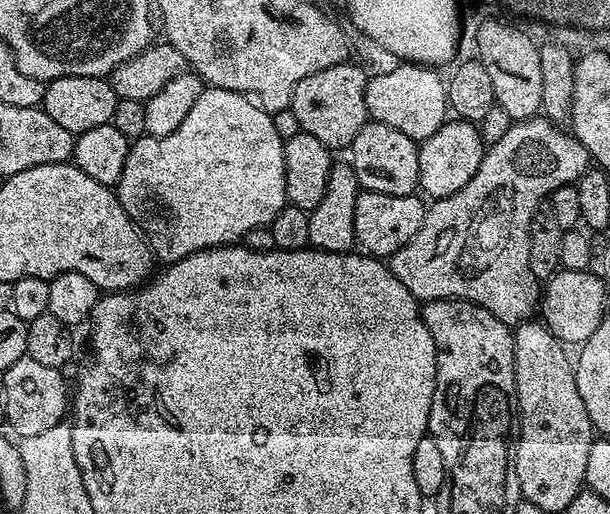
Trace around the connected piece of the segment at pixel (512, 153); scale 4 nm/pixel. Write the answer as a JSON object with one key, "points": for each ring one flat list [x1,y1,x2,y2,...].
{"points":[[531,118,528,120,513,121,508,130,508,134,504,134,504,138,500,138,496,143,489,145,485,149,480,166,476,170,476,174,472,174,472,178,460,190,456,190,456,194,444,197,443,200,434,200,426,209,426,217,424,224,420,226,420,230,416,230,416,238,412,238,412,242,408,242,400,251,395,252,389,257,388,267,394,273,396,278,400,278,400,282,404,282,404,286,408,286,408,290,419,302,429,302,431,300,470,300,474,304,478,304,481,308,486,308,493,316,498,316,505,320,507,324,514,326,519,322,525,322,535,315,536,309,540,304,540,282,532,274,530,269,530,233,528,231,532,218,539,211,540,205,538,200,545,201,550,193,554,192,560,186,576,182,591,167,590,152,577,138,569,131,561,132,559,125,549,118]]}

